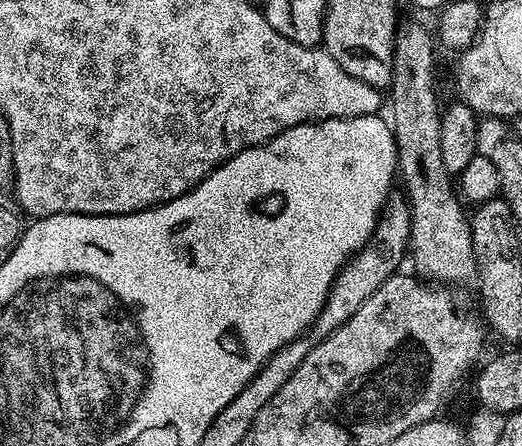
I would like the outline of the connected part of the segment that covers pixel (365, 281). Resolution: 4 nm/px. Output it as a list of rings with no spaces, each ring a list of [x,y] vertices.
[[[402,195],[391,196],[385,209],[382,210],[370,241],[347,261],[346,266],[339,271],[337,279],[332,283],[320,315],[308,330],[308,337],[311,337],[309,340],[314,343],[323,341],[328,335],[332,335],[332,331],[348,323],[348,319],[352,319],[352,315],[356,315],[356,311],[364,307],[364,299],[368,299],[368,295],[372,295],[372,291],[376,291],[380,283],[384,283],[403,268],[402,260],[407,260],[409,243],[410,206],[407,198]]]

